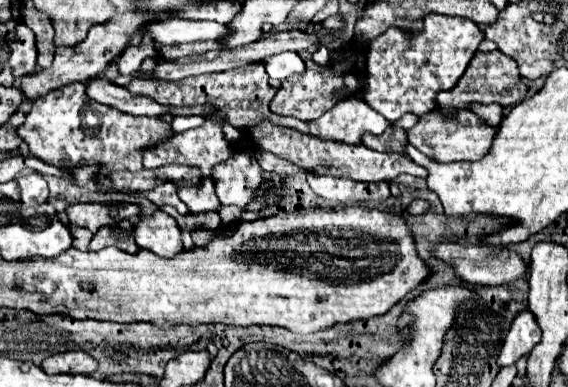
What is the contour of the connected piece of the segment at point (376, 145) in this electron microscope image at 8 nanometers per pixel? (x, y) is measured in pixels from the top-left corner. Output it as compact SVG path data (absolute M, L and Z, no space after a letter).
M388 125L382 135L366 133L362 137L362 143L372 151L392 151L392 153L406 155L408 135L406 135L406 129L402 129L398 125Z

